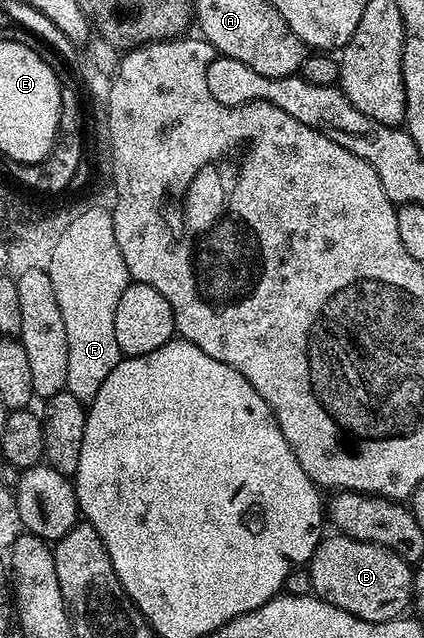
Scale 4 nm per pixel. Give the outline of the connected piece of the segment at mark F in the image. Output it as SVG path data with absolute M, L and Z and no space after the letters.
M106 208L91 210L86 212L85 215L78 216L62 232L61 239L58 239L56 246L53 247L53 253L48 261L46 271L49 279L53 279L53 295L57 295L57 307L61 307L61 320L65 322L65 339L69 339L69 375L67 376L66 392L72 393L78 401L90 403L97 395L97 391L101 391L101 383L105 383L105 379L109 379L109 371L113 371L113 367L117 367L117 363L121 359L117 347L117 334L113 332L113 319L117 315L117 302L121 300L121 291L125 291L125 287L129 284L129 274L125 267L125 259L121 255L121 247L117 247L114 216Z

